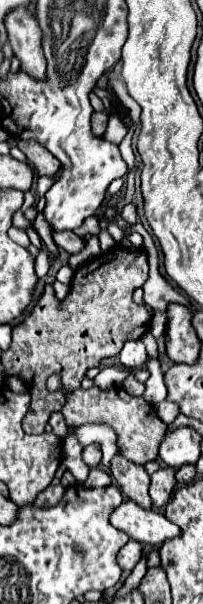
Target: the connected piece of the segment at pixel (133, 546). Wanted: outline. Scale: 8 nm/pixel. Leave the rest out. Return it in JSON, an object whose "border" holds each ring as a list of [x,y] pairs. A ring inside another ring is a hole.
{"border":[[[130,540],[120,552],[118,552],[118,564],[122,566],[122,570],[132,570],[138,560],[142,558],[142,544]]]}

